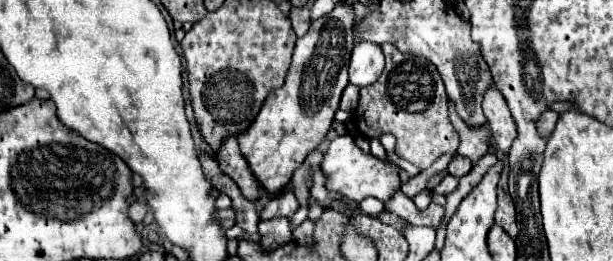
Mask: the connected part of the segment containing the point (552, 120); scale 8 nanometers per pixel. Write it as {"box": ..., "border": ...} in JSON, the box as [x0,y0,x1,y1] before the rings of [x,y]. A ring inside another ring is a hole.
{"box":[538,111,560,139],"border":[[[546,111],[546,113],[540,117],[540,121],[538,121],[538,133],[548,139],[548,137],[552,135],[554,127],[556,127],[558,117],[560,117],[560,113],[556,113],[556,111]]]}

